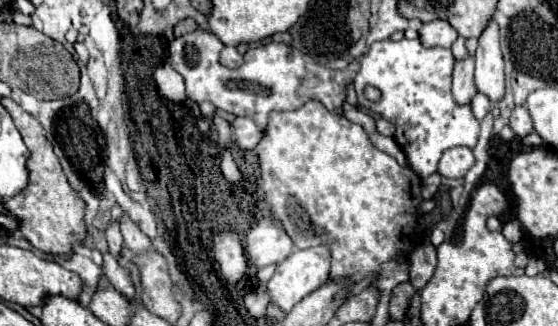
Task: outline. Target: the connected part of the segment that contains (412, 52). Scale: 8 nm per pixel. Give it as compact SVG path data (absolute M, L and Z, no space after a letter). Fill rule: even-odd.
M387 39L387 41L377 41L369 47L369 51L361 57L361 69L353 79L359 107L363 107L363 109L367 109L375 115L381 115L395 125L397 145L407 155L413 171L423 179L437 171L437 163L439 163L443 151L447 151L451 147L459 147L459 145L473 149L475 143L477 143L477 137L479 137L479 121L475 119L471 105L469 103L459 105L459 103L455 103L455 99L451 95L453 63L455 63L455 59L453 59L449 49L443 49L443 47L431 47L429 49L429 47L423 47L419 43L419 39L401 39L401 41ZM367 85L373 85L381 91L379 101L373 103L365 97Z

